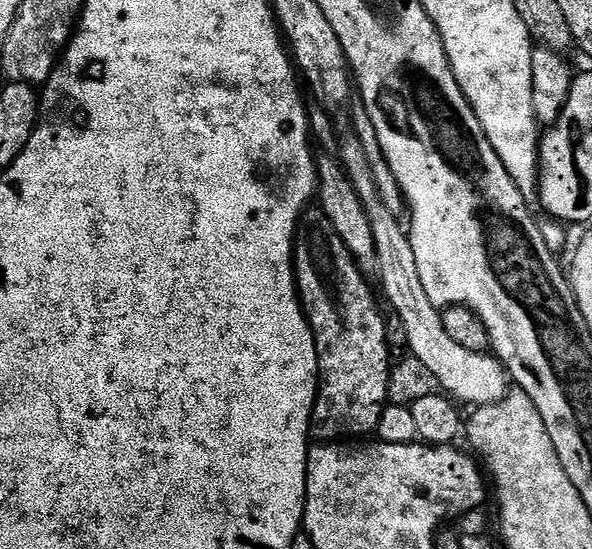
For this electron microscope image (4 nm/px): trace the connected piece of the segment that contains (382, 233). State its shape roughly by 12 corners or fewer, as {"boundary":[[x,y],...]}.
{"boundary":[[357,140],[340,160],[368,211],[376,275],[409,352],[469,407],[508,392],[506,366],[460,347],[424,295],[410,234],[378,198]]}

